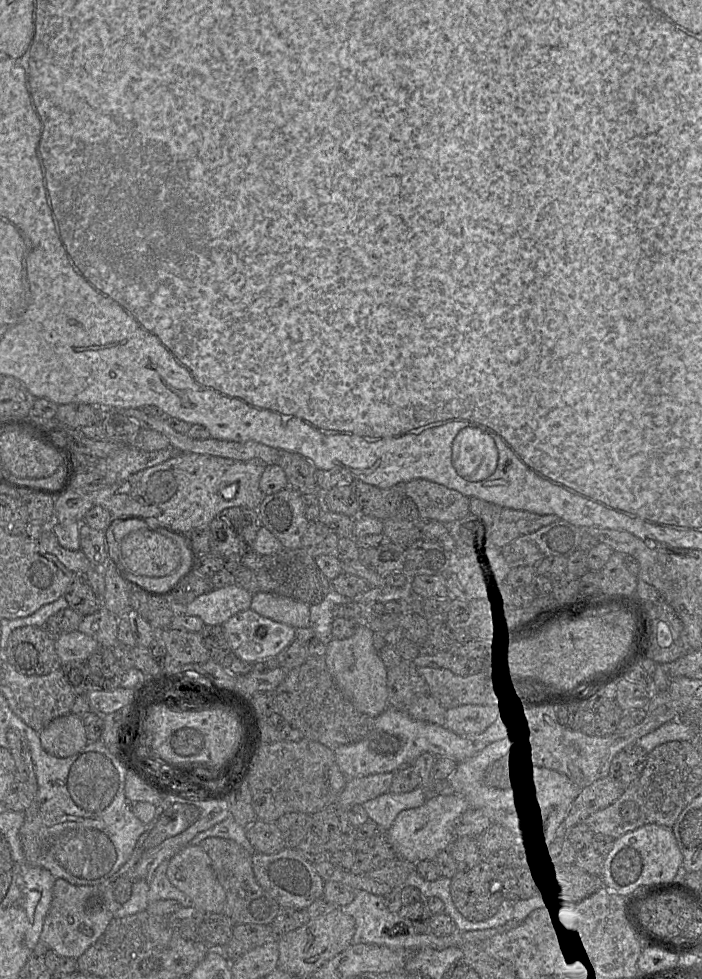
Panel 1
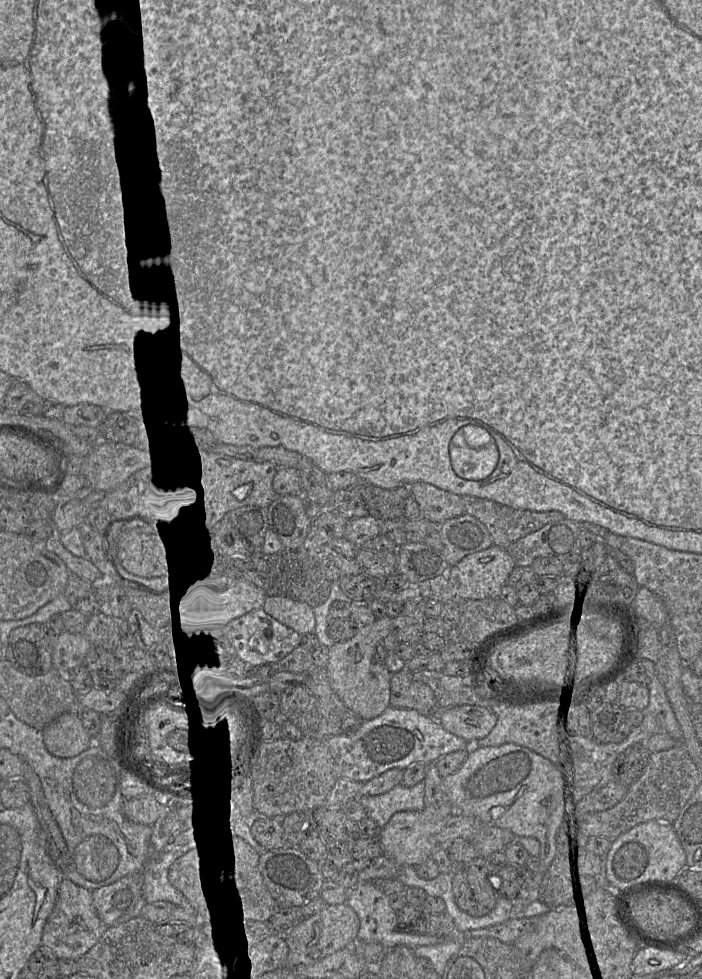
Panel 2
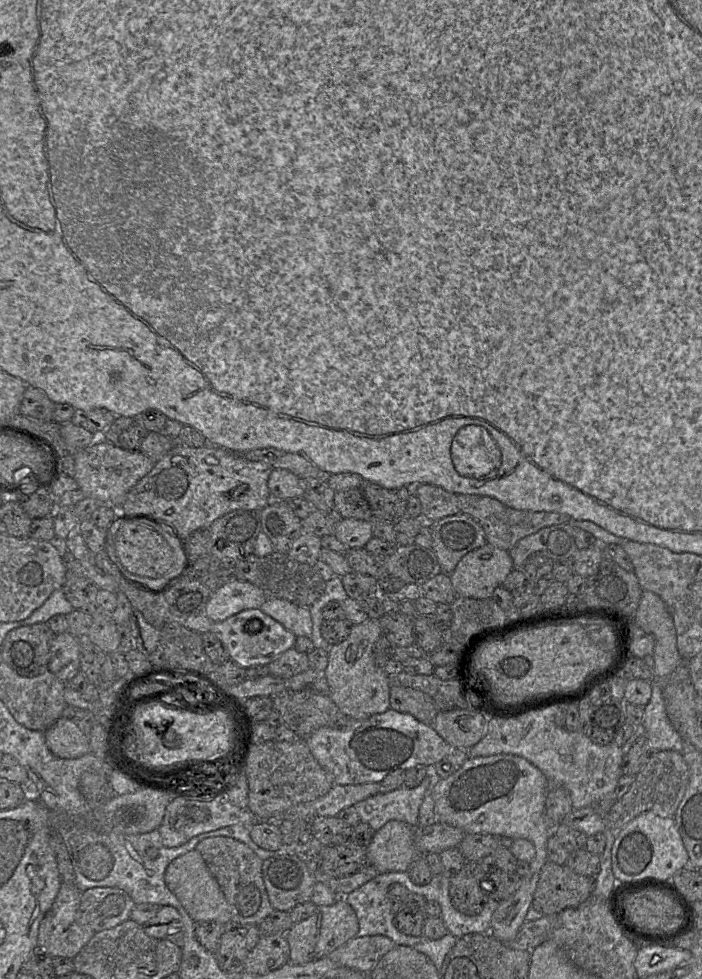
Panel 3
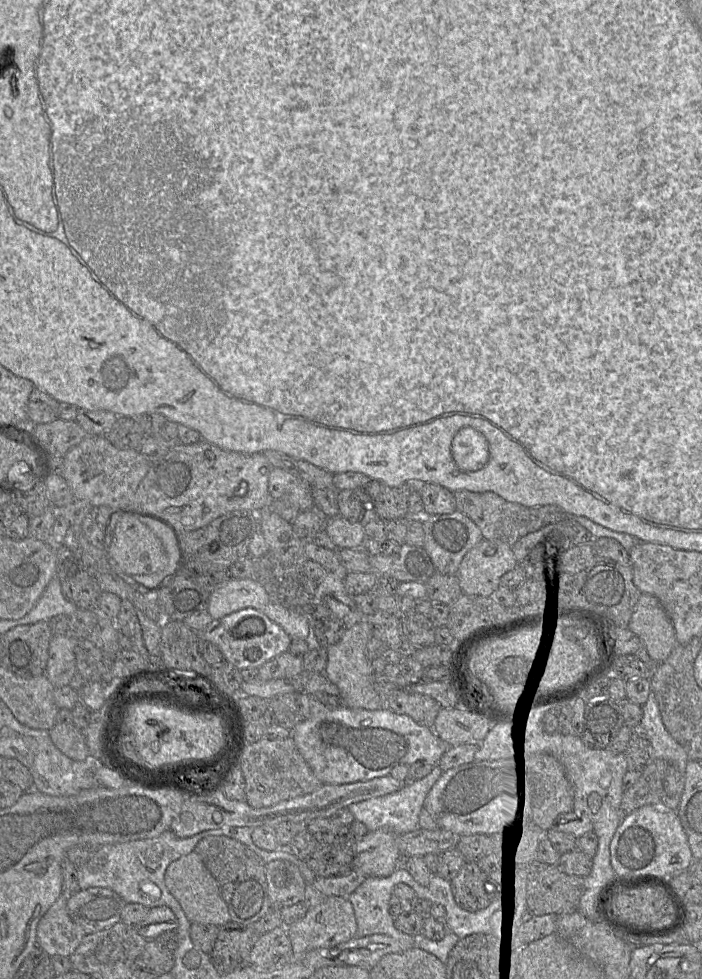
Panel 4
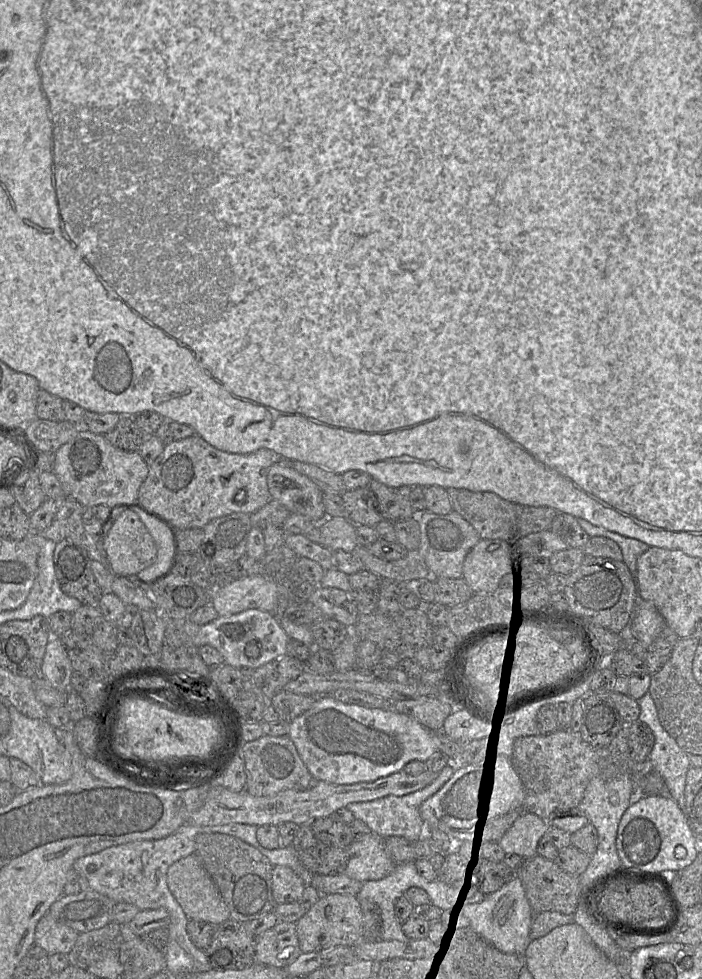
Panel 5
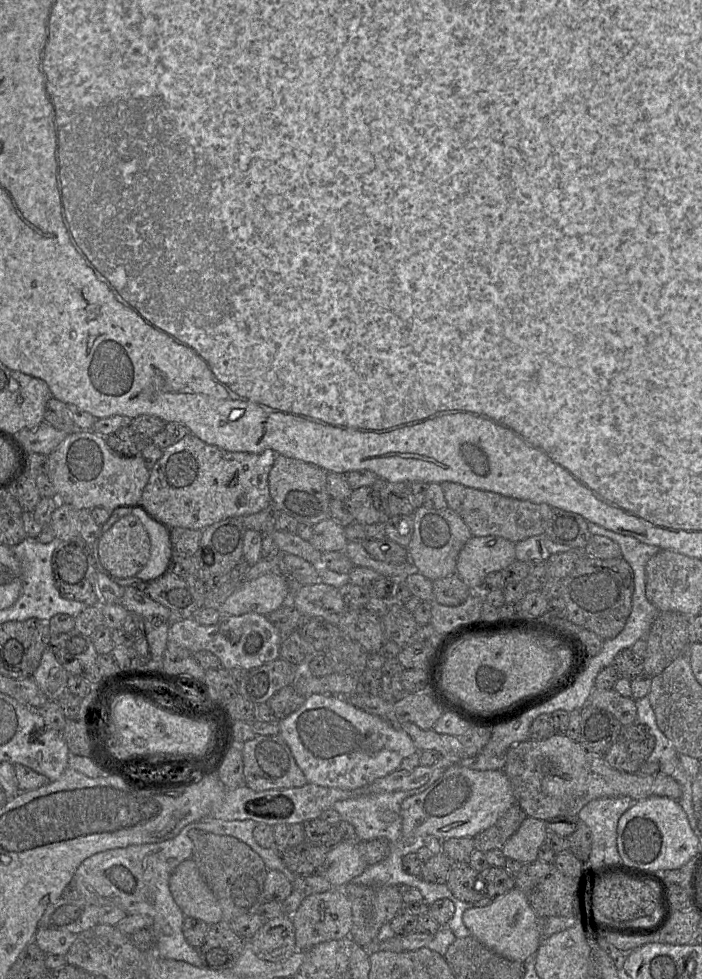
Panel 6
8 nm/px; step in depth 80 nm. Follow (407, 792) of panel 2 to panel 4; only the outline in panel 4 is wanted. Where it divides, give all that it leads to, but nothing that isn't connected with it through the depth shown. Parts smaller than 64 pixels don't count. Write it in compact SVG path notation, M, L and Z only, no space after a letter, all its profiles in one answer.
M434 766L427 776L419 780L408 781L396 792L353 803L347 808L353 814L355 820L367 826L369 832L387 829L398 835L406 834L420 828L419 815L424 808L425 799L442 773L443 771L438 766Z

